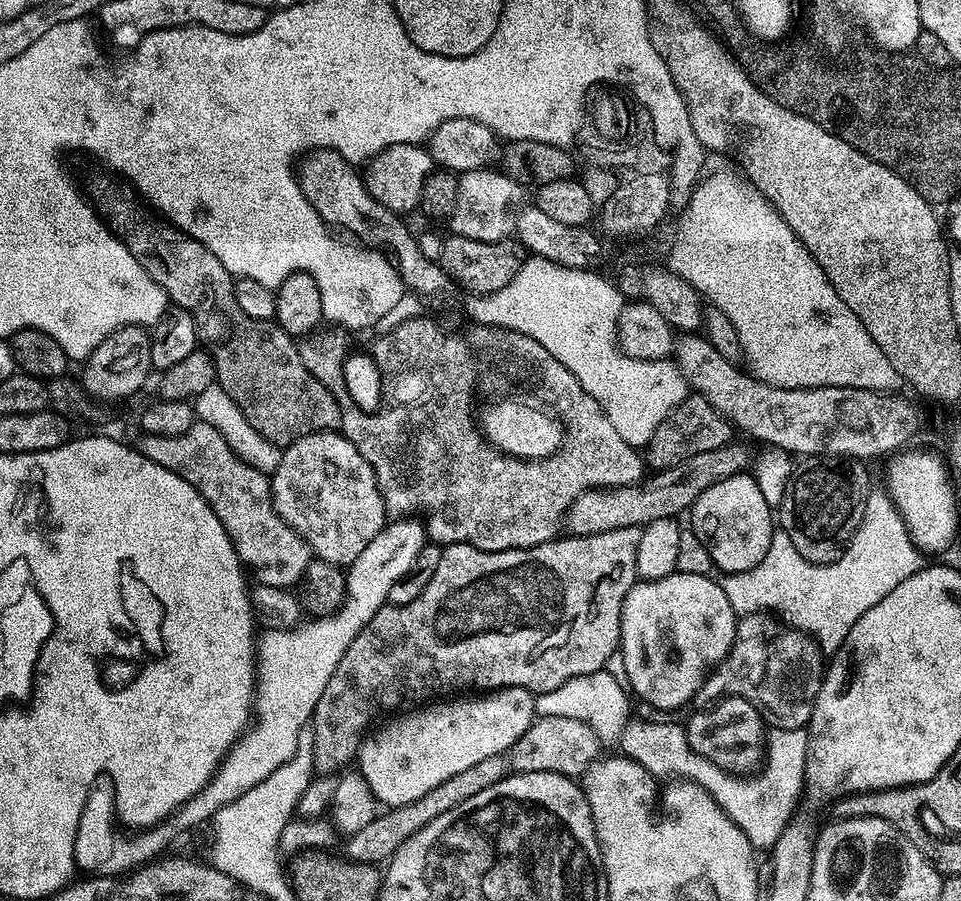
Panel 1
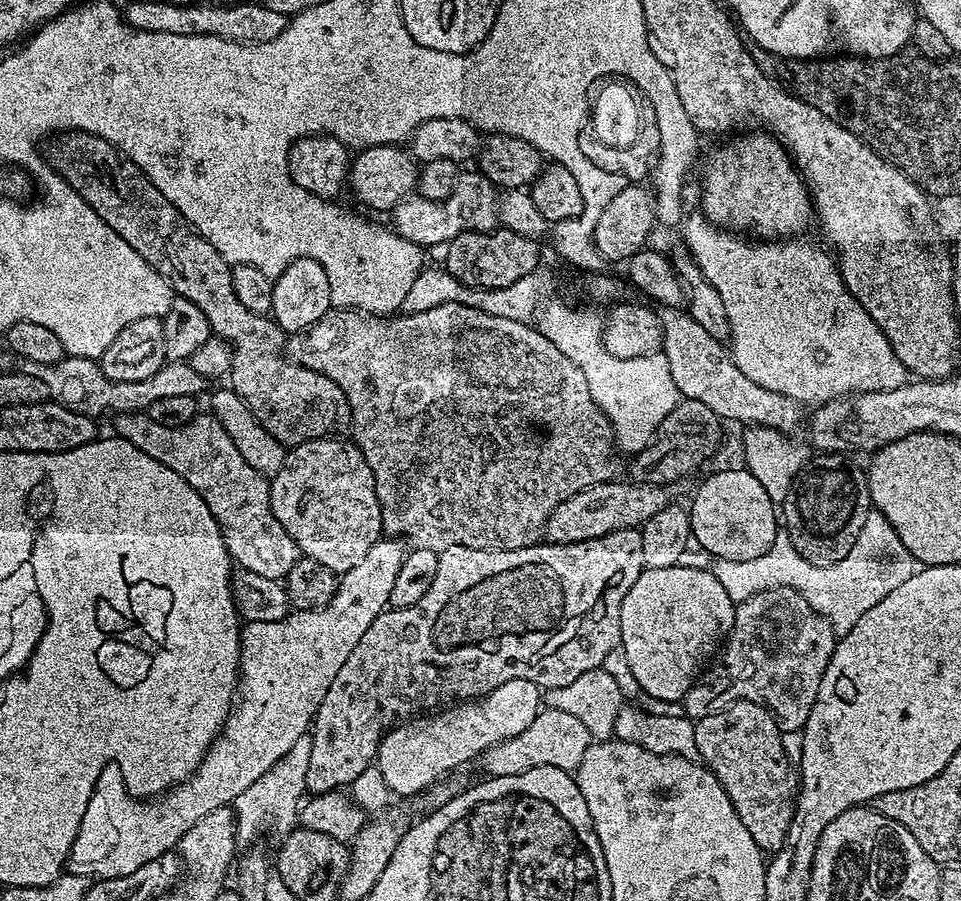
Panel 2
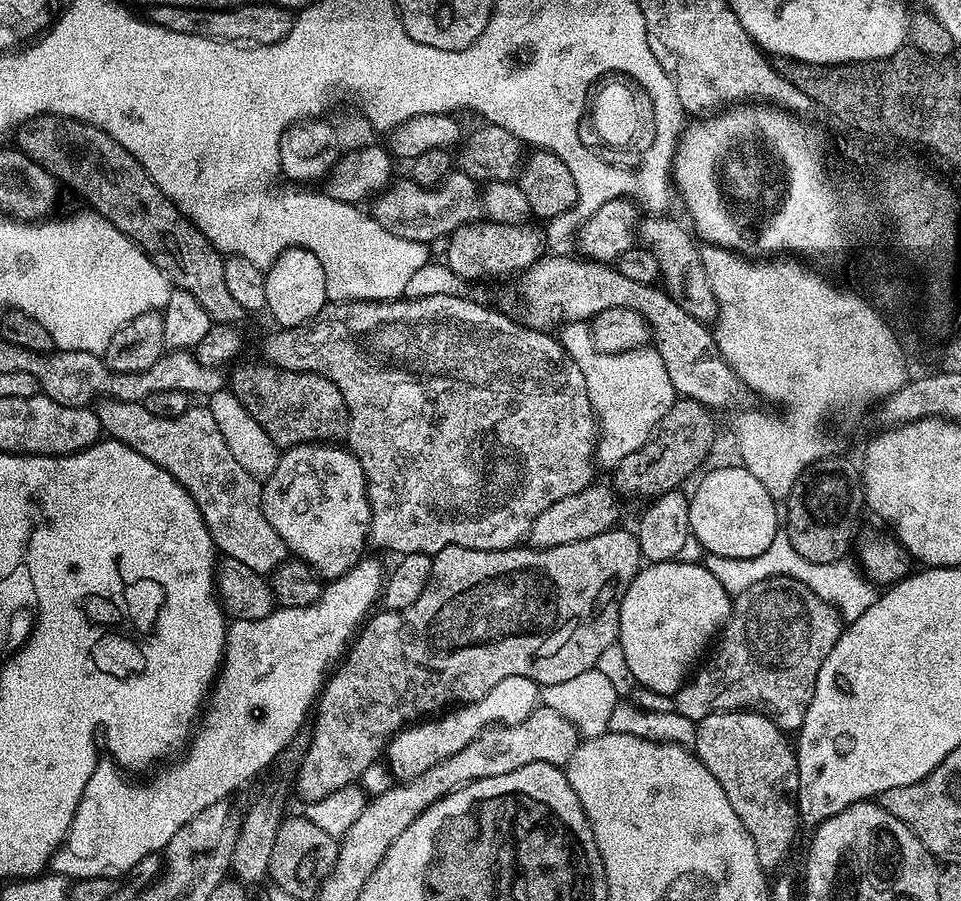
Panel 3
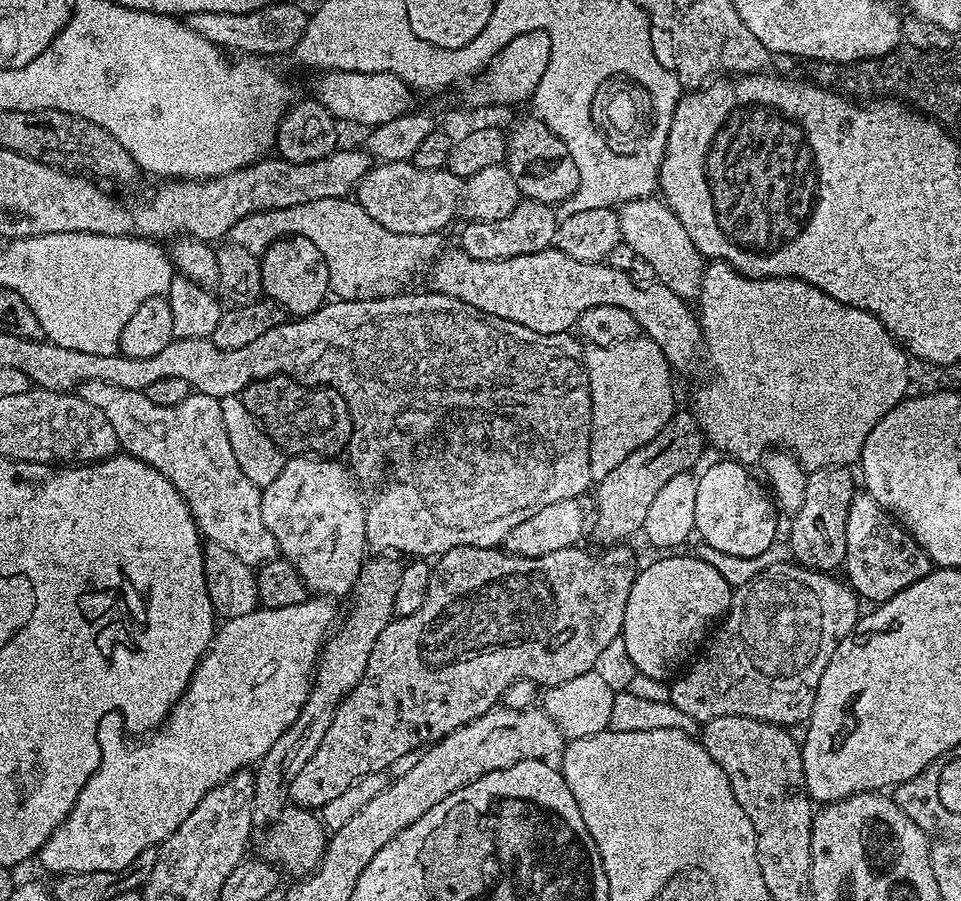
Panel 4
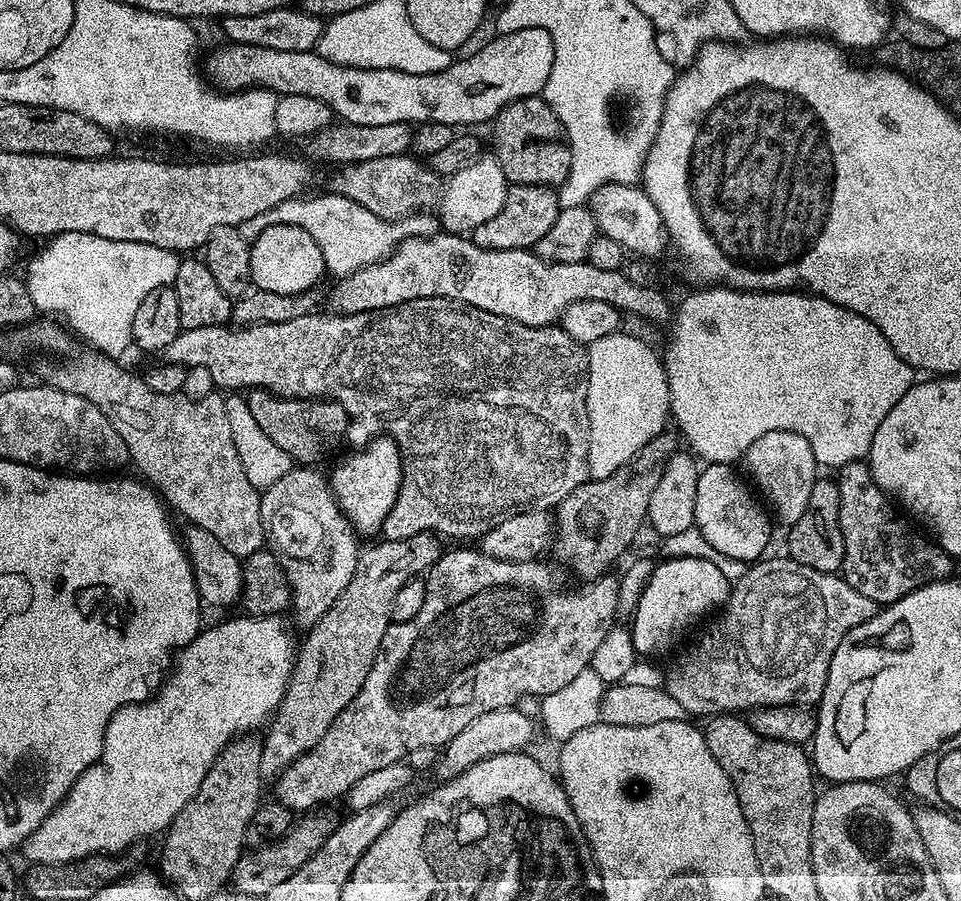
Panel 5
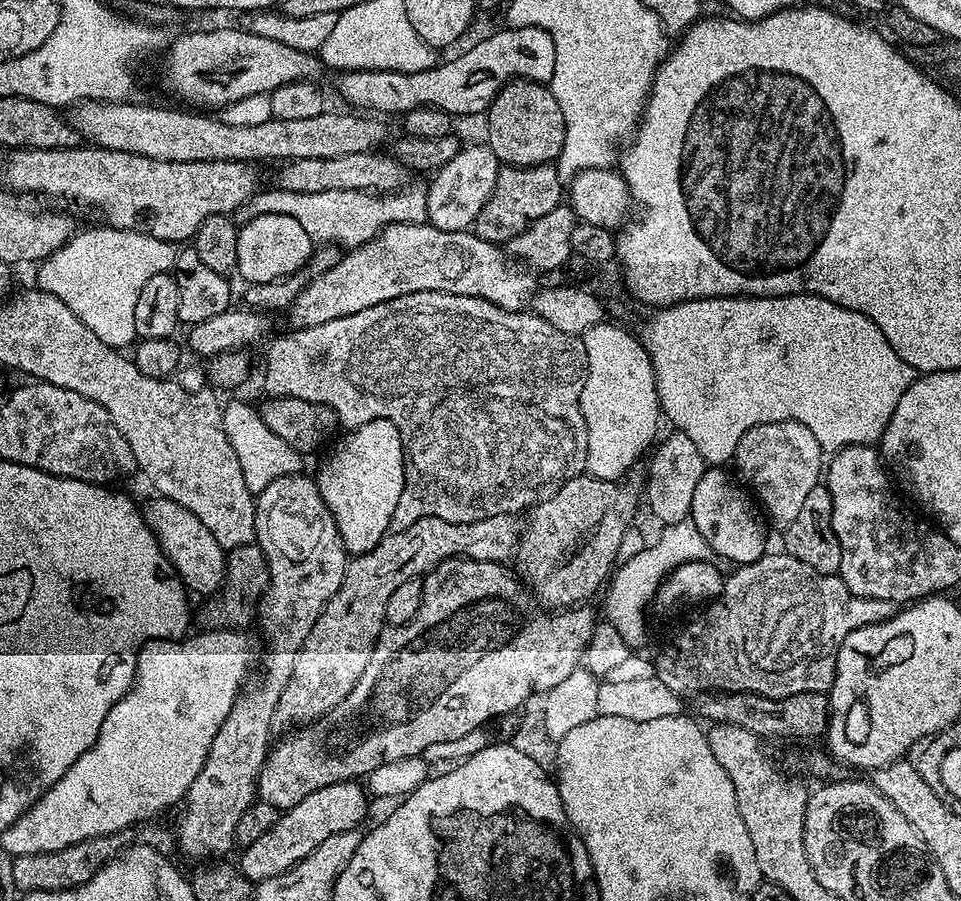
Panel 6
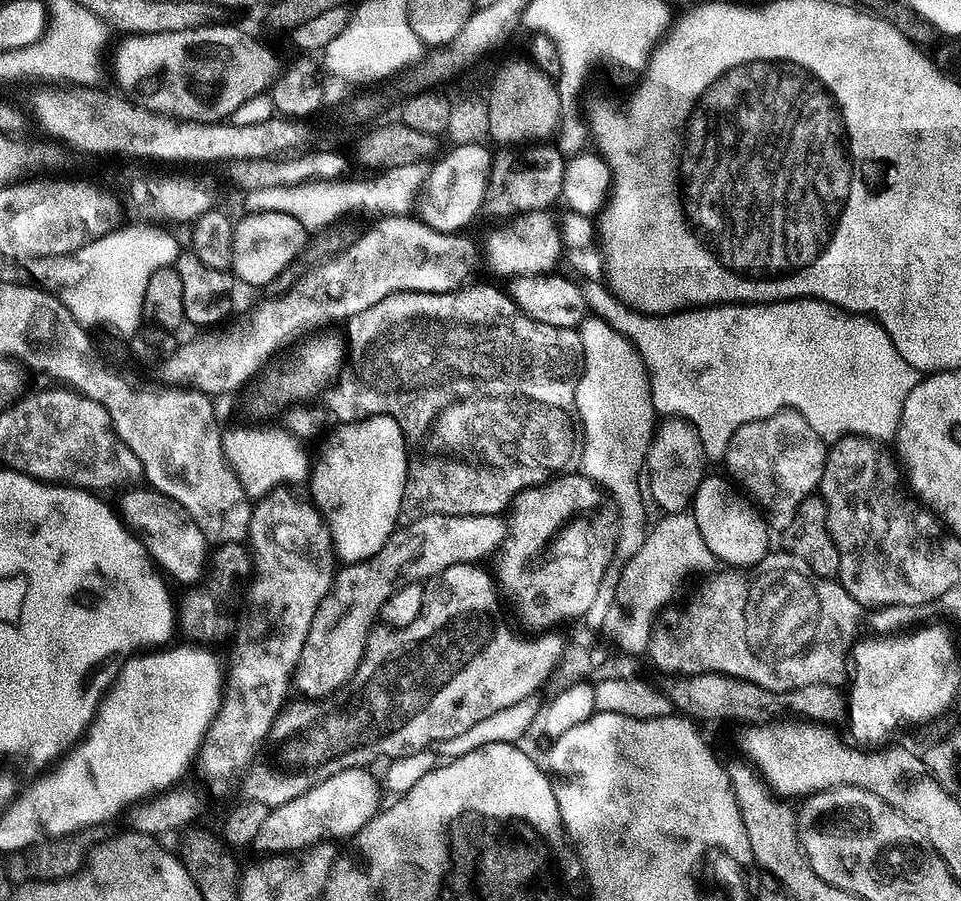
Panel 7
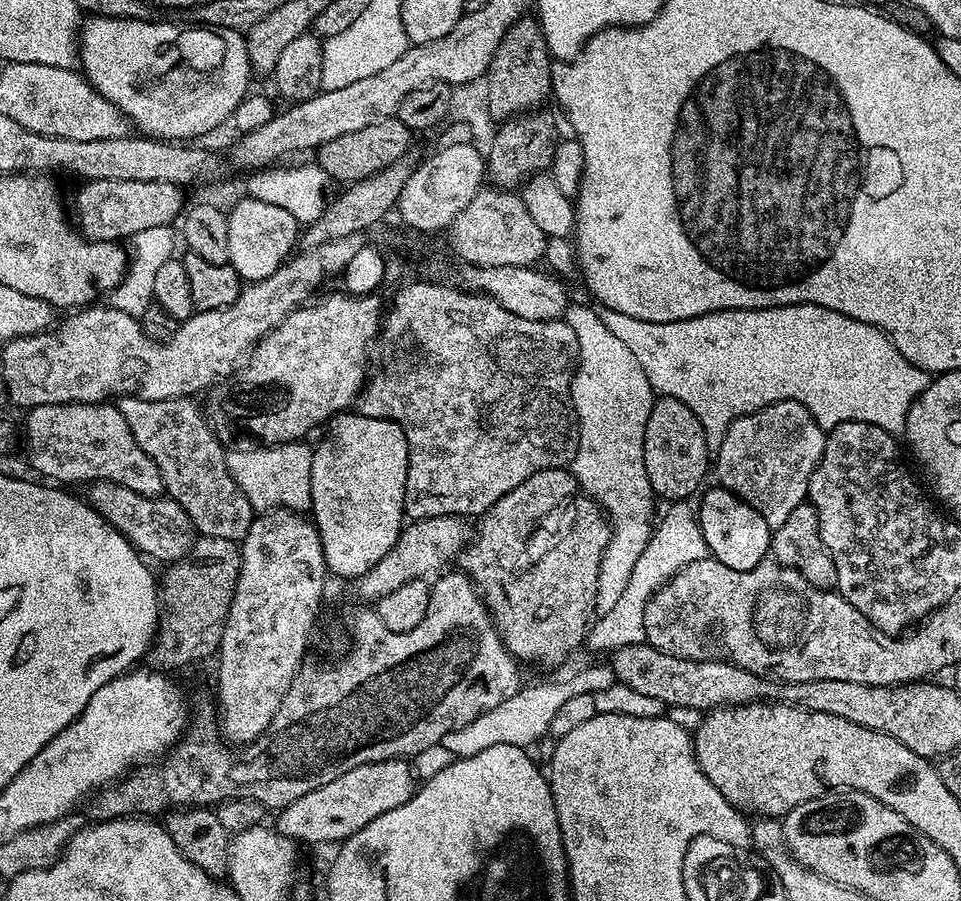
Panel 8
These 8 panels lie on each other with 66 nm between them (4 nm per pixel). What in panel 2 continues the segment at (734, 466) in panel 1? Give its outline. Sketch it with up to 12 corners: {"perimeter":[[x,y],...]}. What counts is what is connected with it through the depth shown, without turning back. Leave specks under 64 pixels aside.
{"perimeter":[[613,478],[566,498],[545,539],[640,528],[673,503],[667,484]]}

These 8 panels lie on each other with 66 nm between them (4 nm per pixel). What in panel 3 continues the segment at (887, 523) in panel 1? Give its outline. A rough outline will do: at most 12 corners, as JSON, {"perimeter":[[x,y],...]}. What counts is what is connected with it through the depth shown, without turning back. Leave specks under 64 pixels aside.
{"perimeter":[[786,530],[752,559],[707,553],[731,596],[768,577],[792,577],[848,622],[877,589],[855,563],[812,563]]}

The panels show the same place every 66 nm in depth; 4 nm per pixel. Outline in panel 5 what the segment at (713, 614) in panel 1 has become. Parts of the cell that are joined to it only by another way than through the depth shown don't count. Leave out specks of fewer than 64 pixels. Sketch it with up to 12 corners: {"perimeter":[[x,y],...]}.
{"perimeter":[[706,558],[661,559],[631,613],[637,657],[668,652],[730,582]]}

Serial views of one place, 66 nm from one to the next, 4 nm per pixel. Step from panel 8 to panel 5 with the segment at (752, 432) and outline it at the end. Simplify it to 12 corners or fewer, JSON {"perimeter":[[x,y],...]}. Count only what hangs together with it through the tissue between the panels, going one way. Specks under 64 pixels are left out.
{"perimeter":[[774,430],[742,464],[774,516],[796,524],[818,465],[802,434]]}

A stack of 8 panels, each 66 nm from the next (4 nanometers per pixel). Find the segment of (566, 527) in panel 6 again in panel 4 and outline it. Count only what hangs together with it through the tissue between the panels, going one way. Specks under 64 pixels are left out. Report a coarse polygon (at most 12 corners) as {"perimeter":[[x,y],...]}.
{"perimeter":[[691,411],[595,485],[590,536],[611,546],[644,527],[658,490],[695,469],[706,441]]}

